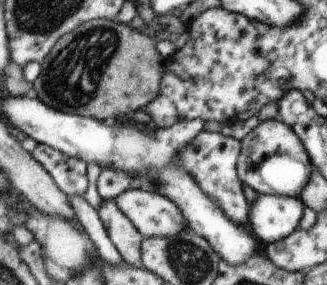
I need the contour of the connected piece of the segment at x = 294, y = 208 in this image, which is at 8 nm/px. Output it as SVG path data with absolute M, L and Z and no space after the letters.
M258 194L249 204L248 229L265 244L287 239L298 227L303 208L298 197Z

